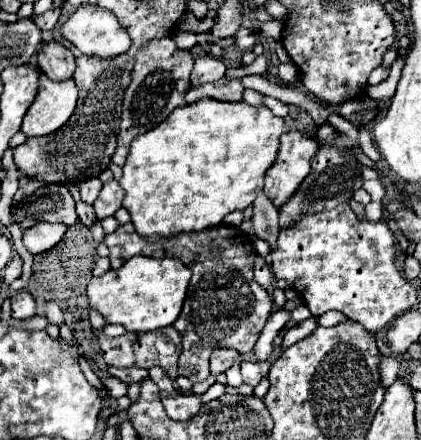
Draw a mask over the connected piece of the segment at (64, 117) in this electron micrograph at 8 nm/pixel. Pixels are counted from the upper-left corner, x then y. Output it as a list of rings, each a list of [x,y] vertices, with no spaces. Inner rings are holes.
[[[41,74],[39,92],[23,118],[21,132],[25,136],[43,136],[61,128],[73,114],[77,104],[75,80],[55,82]]]

